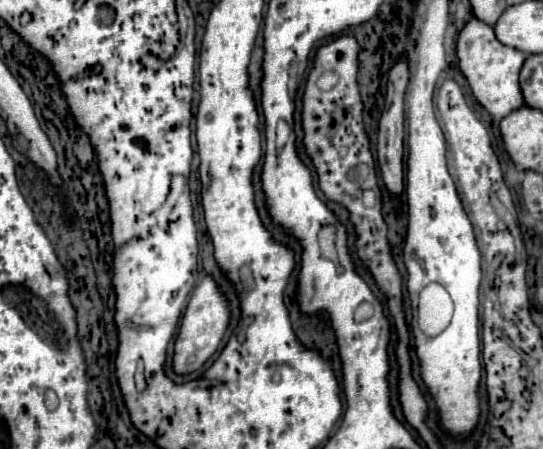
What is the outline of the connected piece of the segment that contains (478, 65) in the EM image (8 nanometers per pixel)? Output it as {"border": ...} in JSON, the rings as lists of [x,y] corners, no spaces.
{"border":[[[471,18],[457,36],[457,58],[459,58],[459,70],[467,78],[473,96],[495,120],[501,120],[511,110],[523,106],[523,96],[519,90],[519,70],[527,56],[515,48],[503,46],[495,38],[491,26],[479,22],[477,18]]]}

